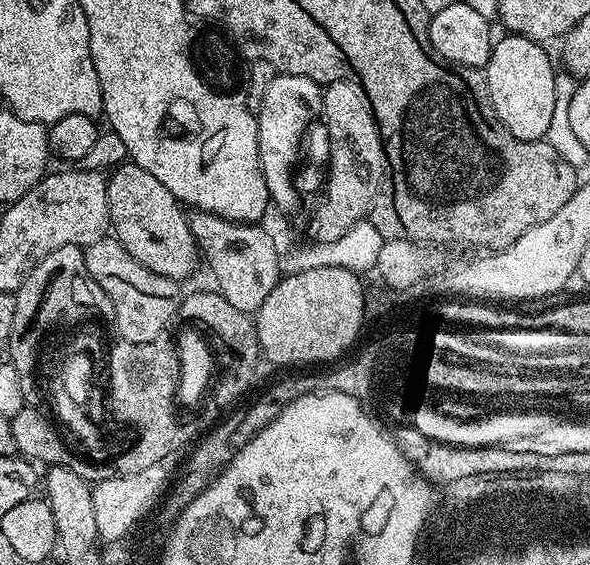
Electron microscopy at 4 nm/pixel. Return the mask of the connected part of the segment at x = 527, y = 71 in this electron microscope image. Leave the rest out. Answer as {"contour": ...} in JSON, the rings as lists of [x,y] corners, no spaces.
{"contour":[[[503,36],[491,44],[490,58],[484,66],[490,102],[500,123],[504,123],[516,139],[543,140],[552,123],[552,111],[556,111],[556,70],[539,42],[519,36]]]}

